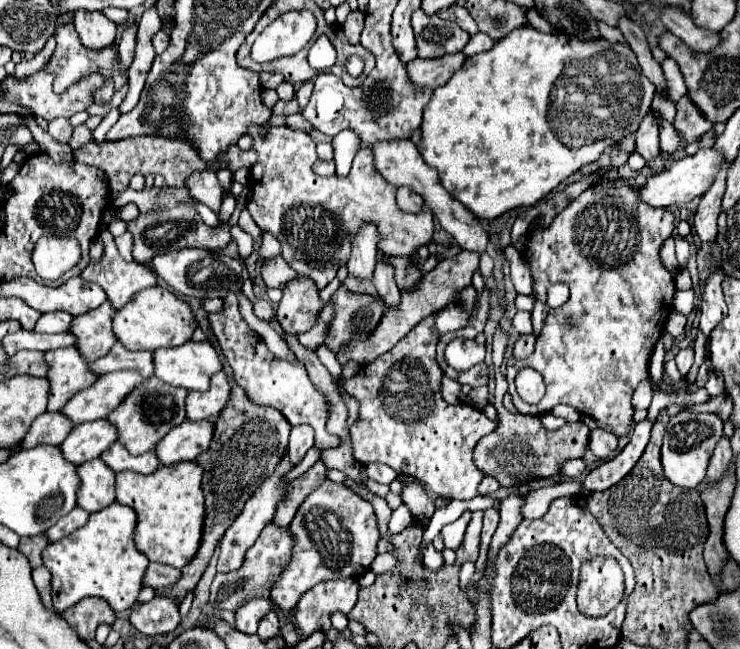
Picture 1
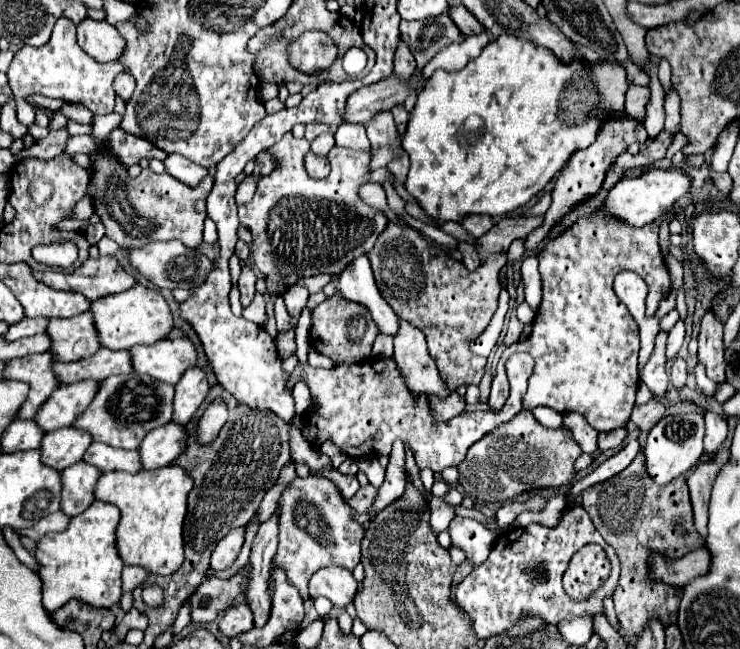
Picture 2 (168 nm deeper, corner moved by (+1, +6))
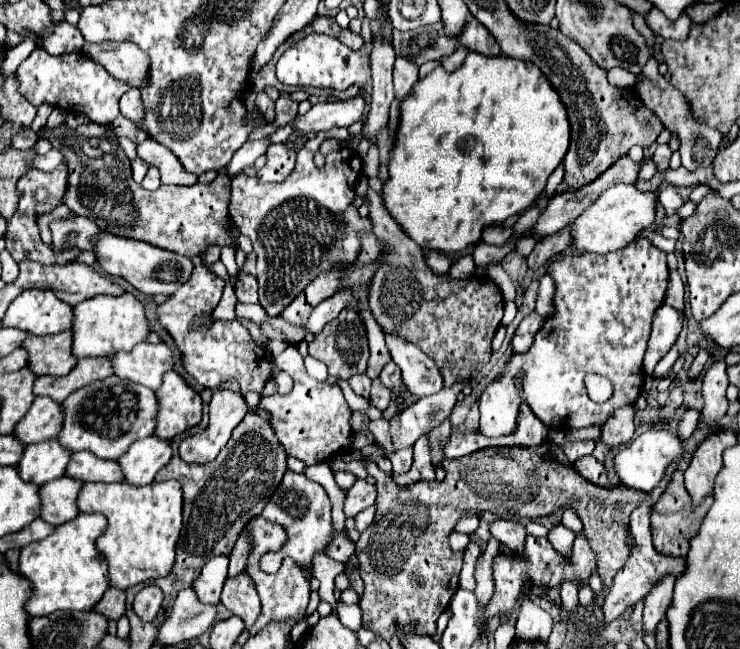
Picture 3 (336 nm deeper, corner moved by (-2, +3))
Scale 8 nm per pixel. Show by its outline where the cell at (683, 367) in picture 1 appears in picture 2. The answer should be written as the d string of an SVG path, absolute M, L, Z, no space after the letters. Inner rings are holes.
M675 357L673 365L671 365L671 383L675 387L683 387L685 379L687 379L687 365L681 357Z

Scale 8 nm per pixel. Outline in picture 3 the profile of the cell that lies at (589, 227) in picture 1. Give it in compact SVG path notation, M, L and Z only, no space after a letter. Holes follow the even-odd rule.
M640 238L640 240L634 240L632 244L628 244L626 248L622 250L616 250L612 254L604 254L604 256L596 256L596 254L580 254L580 256L564 256L562 260L558 262L552 262L548 266L548 274L554 278L556 282L556 314L552 318L546 318L546 324L544 328L536 334L536 340L532 344L532 348L526 352L526 354L512 354L510 360L508 360L508 368L506 368L506 374L498 380L498 382L492 382L486 386L486 390L482 392L480 396L480 432L484 436L506 436L506 434L512 434L516 430L516 418L518 418L518 412L520 412L520 406L522 404L528 404L528 408L536 414L536 418L546 424L548 428L558 428L558 430L566 430L566 428L582 428L582 426L602 426L604 420L616 410L616 408L622 408L622 406L630 406L636 402L636 398L640 396L642 392L642 384L644 384L644 370L642 370L642 358L644 358L644 352L646 352L646 342L648 342L648 336L650 336L650 324L652 324L652 316L656 314L656 310L660 308L660 304L664 302L664 294L666 294L666 286L668 286L668 266L666 266L666 252L654 248L650 244L650 240L646 238ZM522 372L522 392L524 394L518 394L516 390L516 376ZM586 374L598 374L598 376L604 376L612 382L614 386L614 394L610 400L606 400L604 404L596 404L588 398L588 392L586 392L586 386L584 386L584 376Z

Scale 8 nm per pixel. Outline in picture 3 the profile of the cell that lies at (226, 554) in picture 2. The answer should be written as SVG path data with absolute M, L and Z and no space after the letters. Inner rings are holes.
M212 558L206 562L198 578L192 582L192 590L196 592L198 600L202 604L220 604L220 592L226 582L226 572L228 572L228 558Z

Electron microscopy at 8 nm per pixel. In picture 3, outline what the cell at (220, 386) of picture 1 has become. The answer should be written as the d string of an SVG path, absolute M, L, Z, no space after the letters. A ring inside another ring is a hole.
M170 370L164 374L160 388L156 390L158 414L154 436L172 440L174 436L190 430L202 420L202 400L184 382L184 378Z

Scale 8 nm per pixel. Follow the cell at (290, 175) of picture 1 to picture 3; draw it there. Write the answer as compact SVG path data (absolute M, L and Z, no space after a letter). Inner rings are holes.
M340 148L326 156L322 168L314 166L314 156L308 150L298 154L292 174L278 184L260 184L256 177L242 173L232 178L230 218L242 234L246 234L256 252L256 278L260 284L260 306L268 316L278 316L320 272L326 272L332 264L352 262L360 254L360 230L372 230L368 218L360 218L358 210L350 206L354 200L354 184L362 172L360 156L354 150Z

